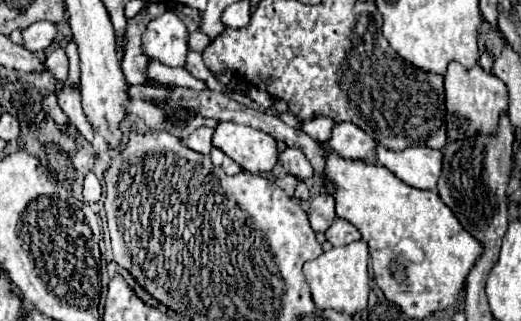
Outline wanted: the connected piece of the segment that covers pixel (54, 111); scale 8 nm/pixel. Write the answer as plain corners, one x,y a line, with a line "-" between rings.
47,93
47,95
43,97
41,105
43,105
45,115
47,115
49,119
53,119
55,123
59,123
59,125
69,123
69,117
67,117
65,111
59,107
59,103
57,103
57,95
55,95
55,93

